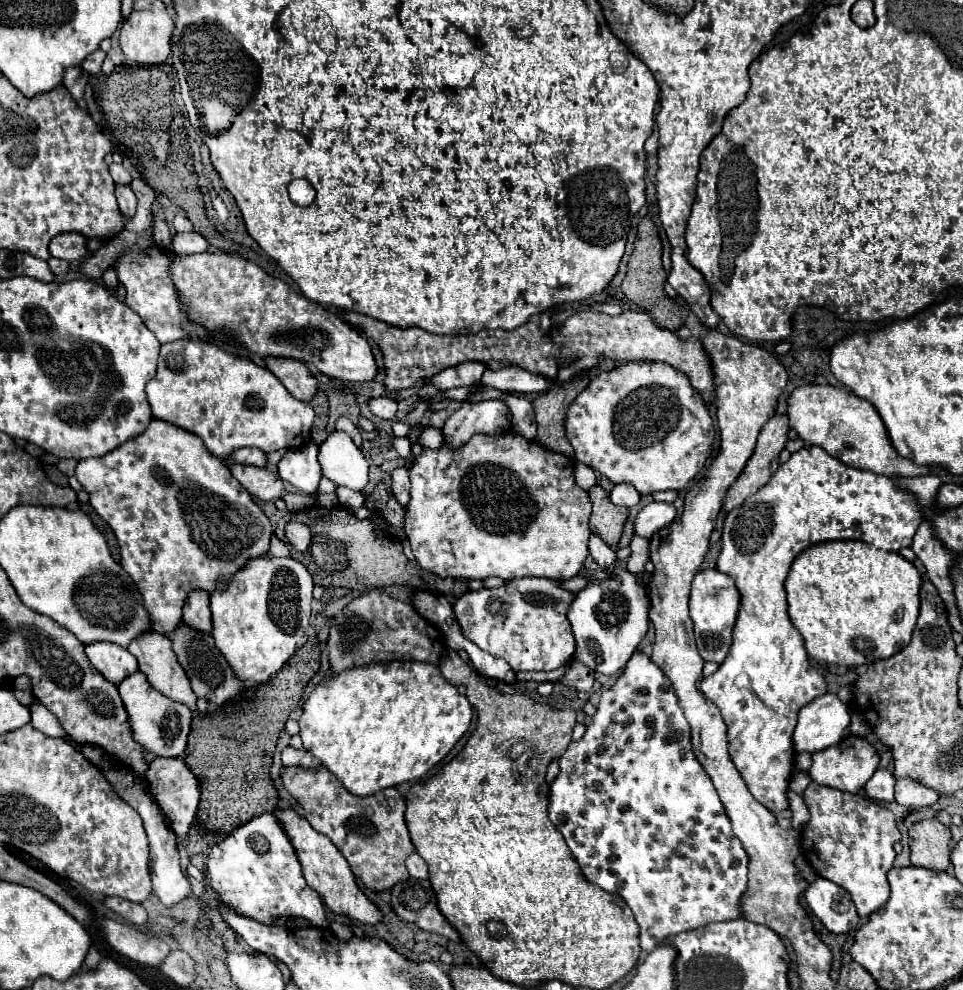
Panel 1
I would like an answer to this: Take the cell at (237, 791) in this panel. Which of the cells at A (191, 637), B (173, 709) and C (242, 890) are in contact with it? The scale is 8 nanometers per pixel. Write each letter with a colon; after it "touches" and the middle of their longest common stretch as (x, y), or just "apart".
A: touches (229, 699)
B: touches (188, 735)
C: touches (247, 820)

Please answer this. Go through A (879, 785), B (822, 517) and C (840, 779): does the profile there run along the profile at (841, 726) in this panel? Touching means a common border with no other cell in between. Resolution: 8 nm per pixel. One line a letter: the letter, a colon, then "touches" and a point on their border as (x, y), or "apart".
A: apart
B: touches (797, 718)
C: touches (831, 746)

